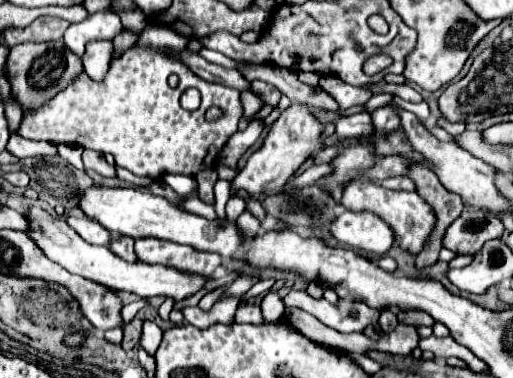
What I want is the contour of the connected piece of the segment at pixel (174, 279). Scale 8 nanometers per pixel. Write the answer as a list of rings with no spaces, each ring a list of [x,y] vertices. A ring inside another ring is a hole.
[[[41,208],[29,210],[29,224],[31,224],[29,236],[35,240],[35,244],[39,244],[39,248],[43,248],[43,252],[49,260],[57,262],[71,274],[83,276],[87,280],[95,280],[99,284],[107,284],[107,288],[115,288],[119,292],[127,290],[141,298],[151,298],[151,296],[161,294],[161,296],[167,296],[167,298],[173,298],[179,302],[183,298],[197,294],[209,282],[209,276],[203,276],[199,272],[183,272],[179,268],[163,266],[163,264],[145,264],[145,262],[131,264],[131,262],[119,260],[119,256],[115,256],[107,246],[87,244],[73,228],[69,228],[69,224],[51,218]]]

